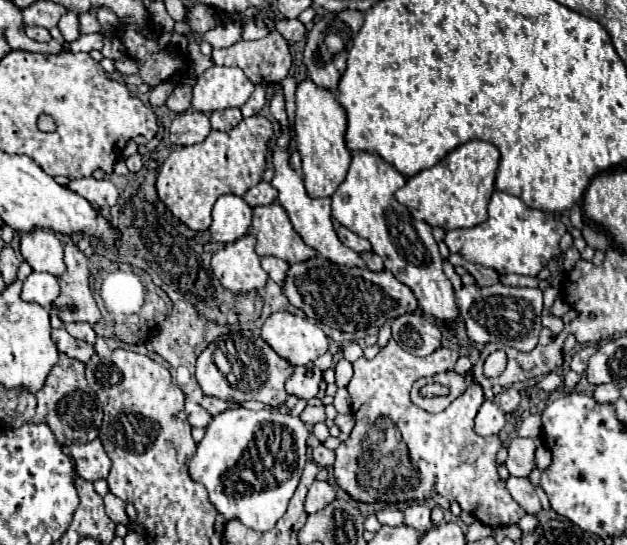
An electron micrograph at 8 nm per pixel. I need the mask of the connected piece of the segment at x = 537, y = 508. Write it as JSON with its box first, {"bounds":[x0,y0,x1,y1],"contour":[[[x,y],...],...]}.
{"bounds":[506,477,542,515],"contour":[[[510,477],[506,481],[506,487],[510,491],[510,495],[514,497],[514,501],[530,515],[538,515],[542,511],[540,499],[536,495],[536,489],[532,487],[530,479],[518,479],[518,477]]]}

